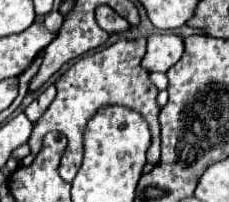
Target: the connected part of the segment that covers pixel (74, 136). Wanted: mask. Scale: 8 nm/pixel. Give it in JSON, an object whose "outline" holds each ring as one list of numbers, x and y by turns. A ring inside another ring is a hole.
{"outline":[[119,39,117,43,87,55,83,59,79,59,73,67,69,67,55,83,57,95,53,99,53,103,49,105,49,109,45,111,45,115,35,123,33,135,29,139,29,147,31,153,37,155,39,149,43,147,43,137,49,131,57,131,63,133,67,137,67,149,61,157,61,165,59,165,59,175,61,179,65,179,67,183,71,183,79,171,81,159,83,159,83,127,85,123,95,115,95,111,103,105,127,105,135,111,139,111,149,127,151,127,151,135,153,135,153,143,147,151,147,161,149,163,159,163,159,111,161,107,157,105,157,87,151,83,149,73,141,67,141,59,145,55,147,49,147,41,141,39,133,39,133,41,125,41]]}

